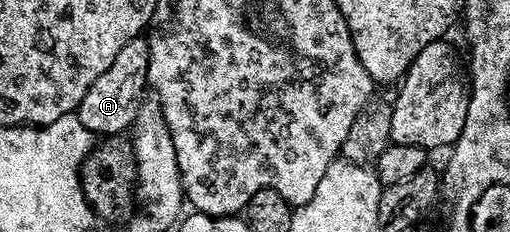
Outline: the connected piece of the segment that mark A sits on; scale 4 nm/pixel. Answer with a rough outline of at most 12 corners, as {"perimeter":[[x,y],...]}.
{"perimeter":[[128,41],[76,114],[98,137],[129,132],[148,87],[149,42]]}

